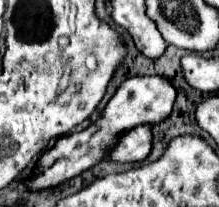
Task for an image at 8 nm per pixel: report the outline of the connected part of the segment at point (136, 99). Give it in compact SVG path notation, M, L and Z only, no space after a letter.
M135 76L135 78L125 80L121 84L121 88L115 92L115 96L109 100L109 104L105 106L105 110L97 122L93 122L83 132L59 138L59 142L41 156L33 178L27 180L27 188L29 190L55 188L61 182L99 164L101 160L107 158L107 152L117 144L119 136L125 134L127 130L141 126L141 124L159 124L165 118L169 118L173 112L175 98L177 98L177 90L163 76Z

